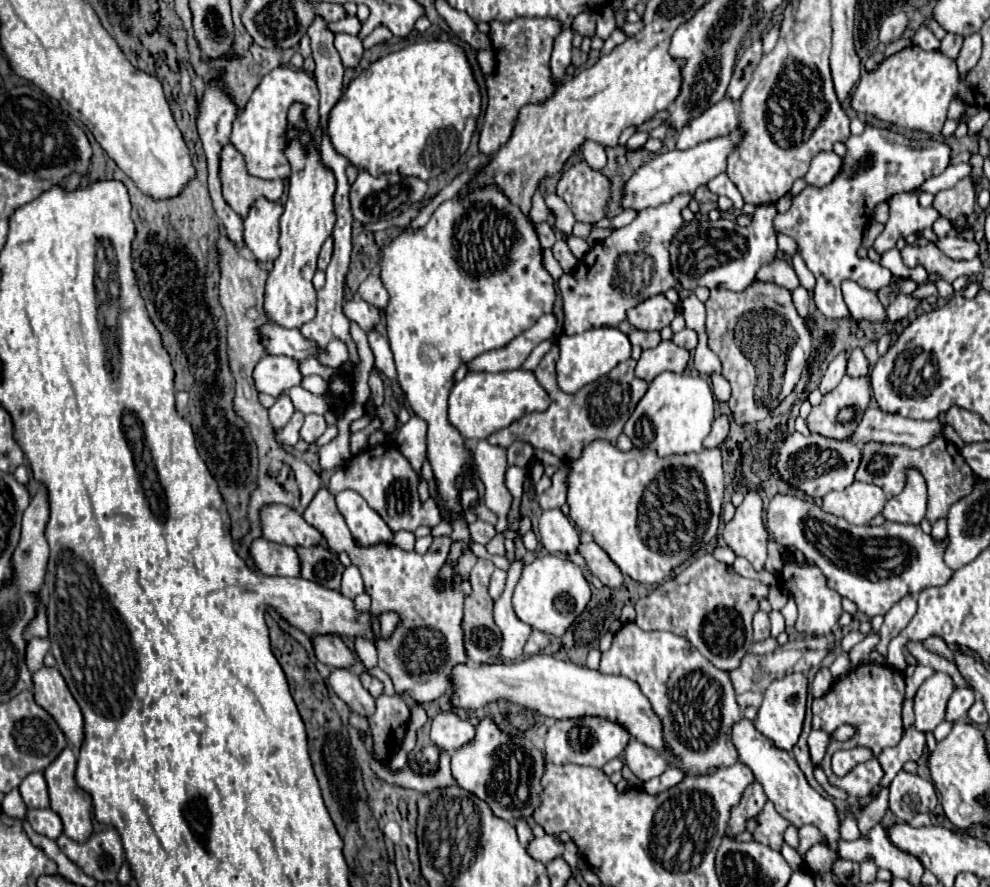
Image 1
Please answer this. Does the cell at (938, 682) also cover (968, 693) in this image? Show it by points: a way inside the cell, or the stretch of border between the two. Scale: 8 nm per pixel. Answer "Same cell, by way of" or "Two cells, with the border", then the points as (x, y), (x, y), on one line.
Two cells, with the border (945, 719), (948, 700), (950, 699), (950, 696), (952, 695), (952, 692), (954, 692), (955, 688)

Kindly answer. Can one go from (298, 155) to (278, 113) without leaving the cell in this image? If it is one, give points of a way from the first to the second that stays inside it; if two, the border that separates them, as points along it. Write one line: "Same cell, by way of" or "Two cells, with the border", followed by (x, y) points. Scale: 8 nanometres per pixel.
Two cells, with the border (291, 174), (290, 161), (288, 160), (288, 158), (286, 158), (285, 151), (287, 148), (287, 135), (290, 129), (288, 112), (289, 109), (295, 103)

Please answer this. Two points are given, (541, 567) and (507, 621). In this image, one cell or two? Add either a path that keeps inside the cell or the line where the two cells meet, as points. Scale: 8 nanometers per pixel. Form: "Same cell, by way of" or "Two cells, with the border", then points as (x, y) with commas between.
Two cells, with the border (526, 561), (522, 575), (514, 588), (512, 604), (516, 616), (522, 622), (529, 624), (533, 629)

